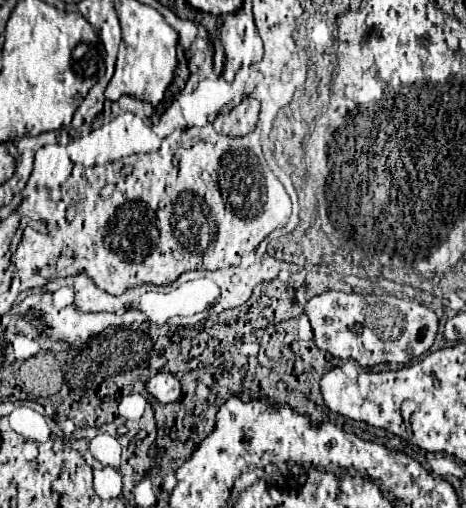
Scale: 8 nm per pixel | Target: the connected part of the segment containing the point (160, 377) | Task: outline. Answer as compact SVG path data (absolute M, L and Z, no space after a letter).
M157 373L155 377L147 379L145 383L149 395L159 403L175 403L181 397L181 385L175 375L171 373Z

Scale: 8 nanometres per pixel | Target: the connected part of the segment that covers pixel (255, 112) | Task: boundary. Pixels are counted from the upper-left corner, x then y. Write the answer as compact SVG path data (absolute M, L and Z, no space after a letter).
M247 99L243 105L233 107L221 121L213 121L213 129L217 133L229 135L229 137L241 137L255 129L257 117L259 117L259 101Z

